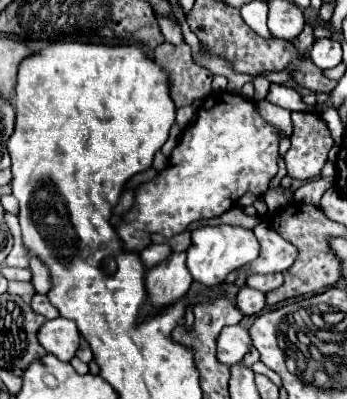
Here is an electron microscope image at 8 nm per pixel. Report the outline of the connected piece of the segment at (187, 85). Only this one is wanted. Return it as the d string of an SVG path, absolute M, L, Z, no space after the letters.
M161 43L153 51L155 61L169 73L169 89L175 107L191 105L195 99L203 99L211 93L211 71L193 63L191 47L187 43L171 45Z

